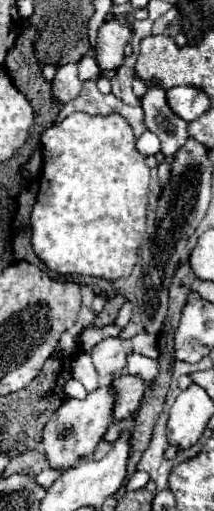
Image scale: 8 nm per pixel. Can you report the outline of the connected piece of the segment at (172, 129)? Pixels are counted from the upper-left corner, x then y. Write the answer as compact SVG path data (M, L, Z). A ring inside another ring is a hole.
M150 81L150 85L146 85L146 93L142 95L140 103L144 109L144 125L148 131L158 135L162 153L166 155L166 161L158 165L160 185L164 185L168 181L170 163L174 159L172 153L176 153L188 139L188 123L170 109L166 101L166 89L162 89L158 81Z

